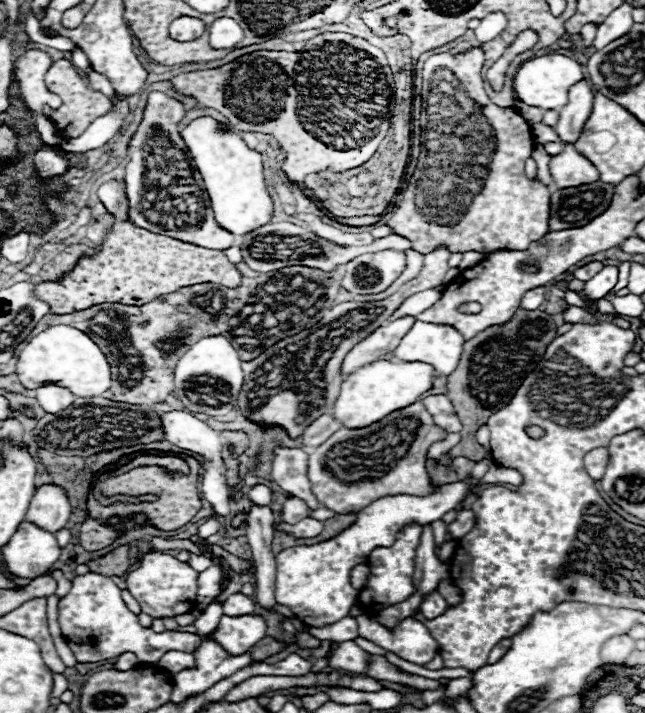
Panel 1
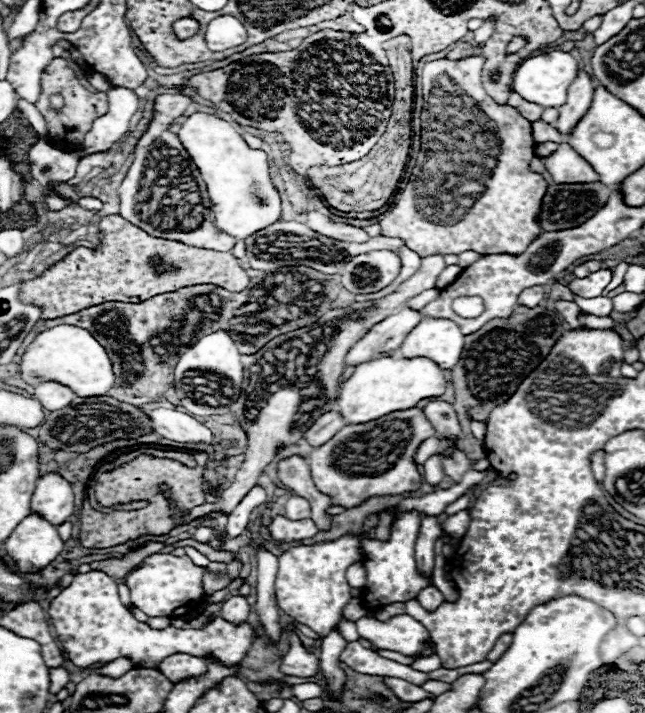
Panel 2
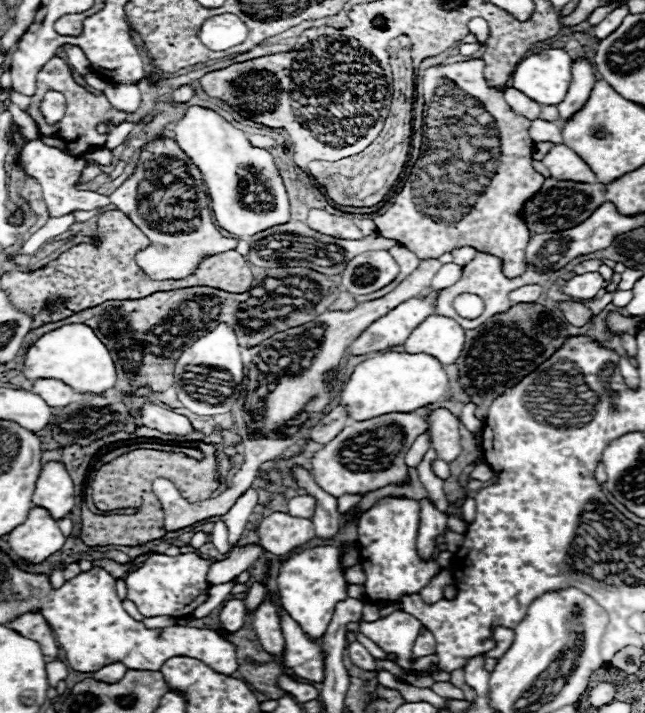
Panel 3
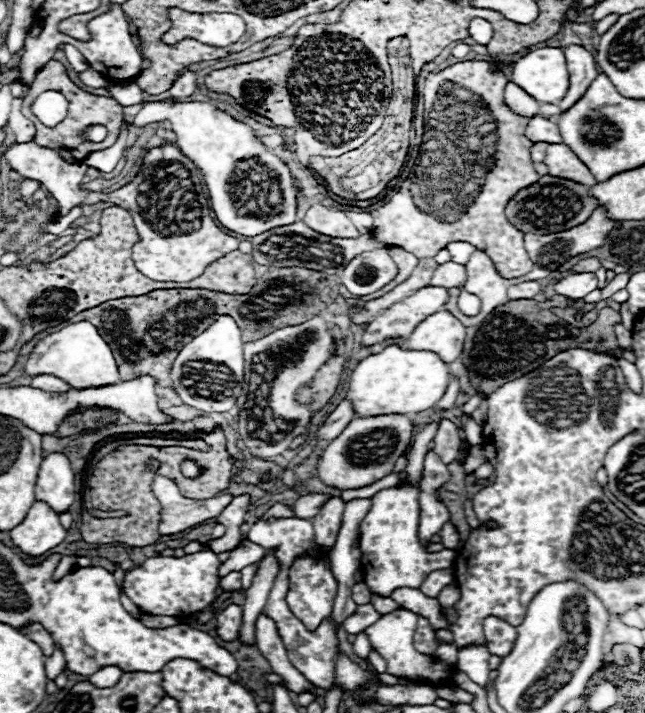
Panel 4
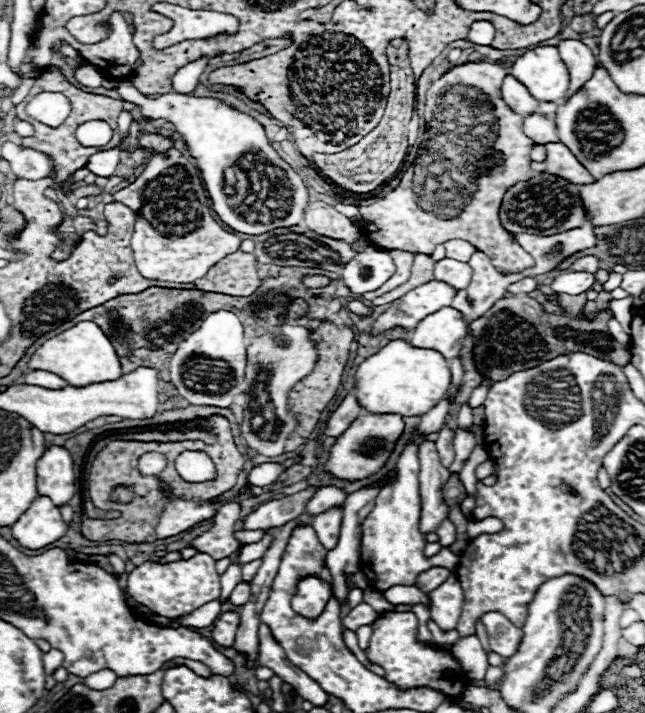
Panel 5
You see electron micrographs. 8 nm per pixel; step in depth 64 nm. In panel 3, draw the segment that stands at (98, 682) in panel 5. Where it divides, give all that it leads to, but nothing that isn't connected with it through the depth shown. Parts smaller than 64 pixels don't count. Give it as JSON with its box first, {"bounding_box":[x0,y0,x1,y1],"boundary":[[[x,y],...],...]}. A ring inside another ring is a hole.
{"bounding_box":[94,662,126,682],"boundary":[[[114,662],[114,664],[108,664],[104,668],[100,668],[98,672],[94,672],[94,680],[102,680],[102,682],[118,682],[122,676],[126,674],[126,666],[120,664],[120,662]]]}

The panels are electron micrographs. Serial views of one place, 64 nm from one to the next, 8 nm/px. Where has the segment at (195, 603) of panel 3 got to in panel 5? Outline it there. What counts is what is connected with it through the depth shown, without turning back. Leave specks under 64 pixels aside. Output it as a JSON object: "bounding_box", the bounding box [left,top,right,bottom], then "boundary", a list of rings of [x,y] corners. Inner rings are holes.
{"bounding_box":[128,554,220,618],"boundary":[[[196,554],[190,560],[178,560],[168,564],[144,562],[128,574],[128,594],[142,606],[150,608],[158,616],[178,618],[192,610],[212,602],[220,596],[220,576],[214,568],[214,560],[208,554]]]}

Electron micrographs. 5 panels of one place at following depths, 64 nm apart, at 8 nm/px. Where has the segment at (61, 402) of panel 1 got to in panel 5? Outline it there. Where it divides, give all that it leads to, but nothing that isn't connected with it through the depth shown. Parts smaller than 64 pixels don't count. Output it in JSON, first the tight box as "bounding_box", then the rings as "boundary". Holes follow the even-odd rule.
{"bounding_box":[24,370,66,390],"boundary":[[[28,370],[24,374],[24,380],[26,384],[32,384],[32,386],[42,386],[42,388],[48,388],[48,390],[58,390],[58,388],[66,388],[66,380],[58,378],[56,374],[50,374],[46,370]]]}

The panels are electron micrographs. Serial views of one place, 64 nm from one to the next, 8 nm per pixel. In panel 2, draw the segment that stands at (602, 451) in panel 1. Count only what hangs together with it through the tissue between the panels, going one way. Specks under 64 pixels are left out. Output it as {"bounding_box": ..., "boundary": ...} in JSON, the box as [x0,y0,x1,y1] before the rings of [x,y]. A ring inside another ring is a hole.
{"bounding_box":[592,452,604,482],"boundary":[[[602,452],[592,456],[592,474],[594,474],[594,478],[598,482],[604,480],[604,458],[602,458]]]}

